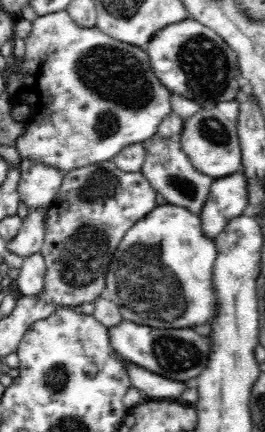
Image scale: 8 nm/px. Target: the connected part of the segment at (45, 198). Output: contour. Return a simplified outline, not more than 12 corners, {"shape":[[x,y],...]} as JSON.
{"shape":[[20,162],[20,201],[50,205],[68,171]]}

